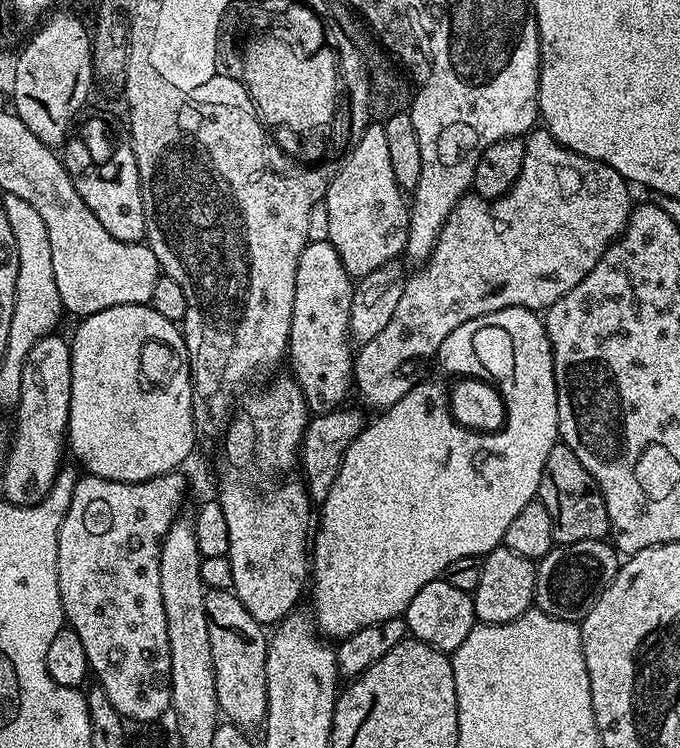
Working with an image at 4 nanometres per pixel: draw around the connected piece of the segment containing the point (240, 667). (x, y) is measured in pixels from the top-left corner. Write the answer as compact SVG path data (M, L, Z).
M207 589L206 618L210 626L210 654L214 654L214 674L216 675L216 701L220 704L221 713L237 728L245 730L259 729L264 719L268 717L268 687L266 686L266 654L268 653L268 641L270 639L265 625L259 624L242 606L242 602L236 597L235 592L226 590Z

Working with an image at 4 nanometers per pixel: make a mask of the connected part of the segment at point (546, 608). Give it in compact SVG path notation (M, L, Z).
M607 539L553 546L536 564L535 607L559 620L582 622L614 582L622 560Z

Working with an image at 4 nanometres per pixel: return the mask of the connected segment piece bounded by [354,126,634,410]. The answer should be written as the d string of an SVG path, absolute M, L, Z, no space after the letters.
M540 126L527 133L526 158L522 162L522 174L518 174L518 182L514 182L514 186L505 196L500 196L496 200L483 200L481 196L469 194L463 196L456 203L454 210L442 226L434 250L428 255L426 263L421 267L425 268L417 276L409 275L407 277L404 293L402 298L398 298L398 307L395 308L390 322L386 322L386 327L376 337L370 338L370 342L359 345L354 356L354 392L355 395L360 395L361 402L359 401L359 403L365 409L383 410L394 406L402 398L406 398L406 394L411 390L414 383L413 377L406 369L408 360L414 362L415 359L420 359L424 362L435 357L436 352L442 346L442 342L446 342L446 338L450 334L454 334L454 330L458 330L458 326L462 326L462 322L470 322L474 318L482 318L486 314L506 310L507 308L547 310L554 302L558 302L558 298L562 298L570 290L574 290L574 286L578 286L578 282L582 282L582 278L586 278L590 274L590 270L594 270L594 266L598 266L602 254L606 254L610 245L620 239L620 236L624 233L624 228L628 225L628 219L634 207L634 199L632 200L631 194L628 193L628 188L630 189L629 181L624 180L622 174L618 174L618 170L562 146L548 133L547 128Z

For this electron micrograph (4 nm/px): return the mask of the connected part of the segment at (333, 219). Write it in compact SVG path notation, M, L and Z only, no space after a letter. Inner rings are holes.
M372 122L368 129L351 145L350 151L343 157L340 172L333 175L328 193L324 195L322 203L330 214L330 230L328 231L328 243L334 246L334 250L340 255L344 269L353 278L359 278L370 274L374 270L383 268L385 264L391 264L396 256L405 251L408 246L408 214L409 201L406 199L405 189L398 186L394 178L394 170L390 166L390 150L386 143L386 130L383 123Z

